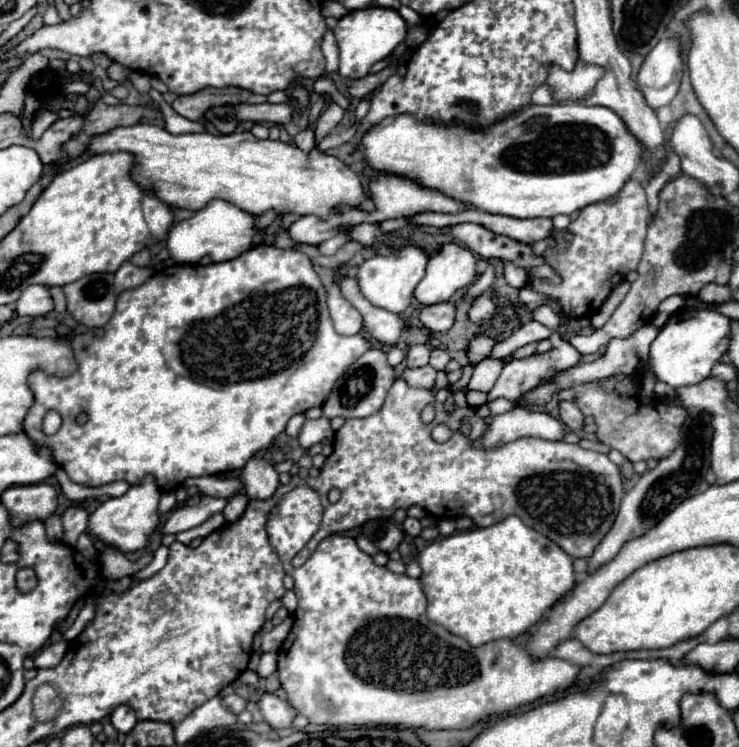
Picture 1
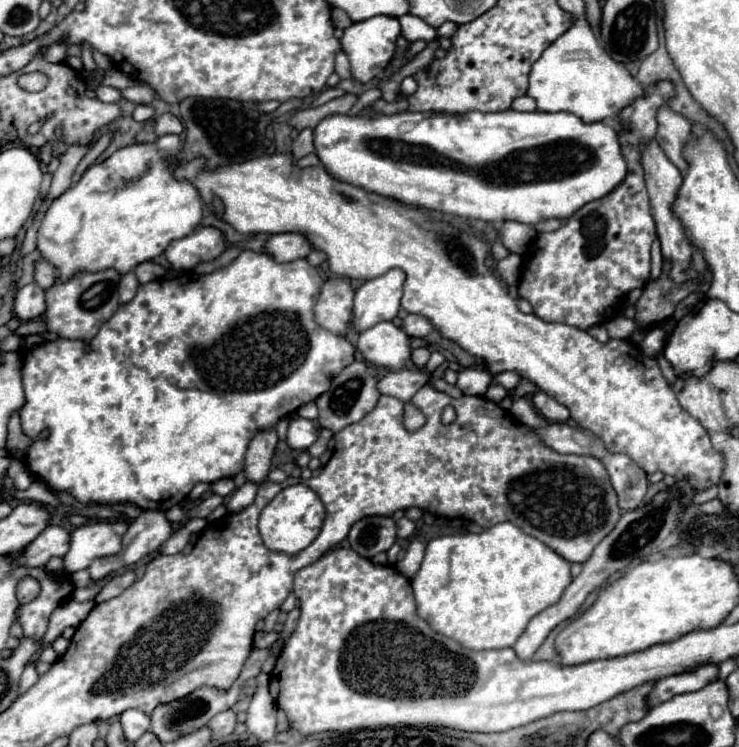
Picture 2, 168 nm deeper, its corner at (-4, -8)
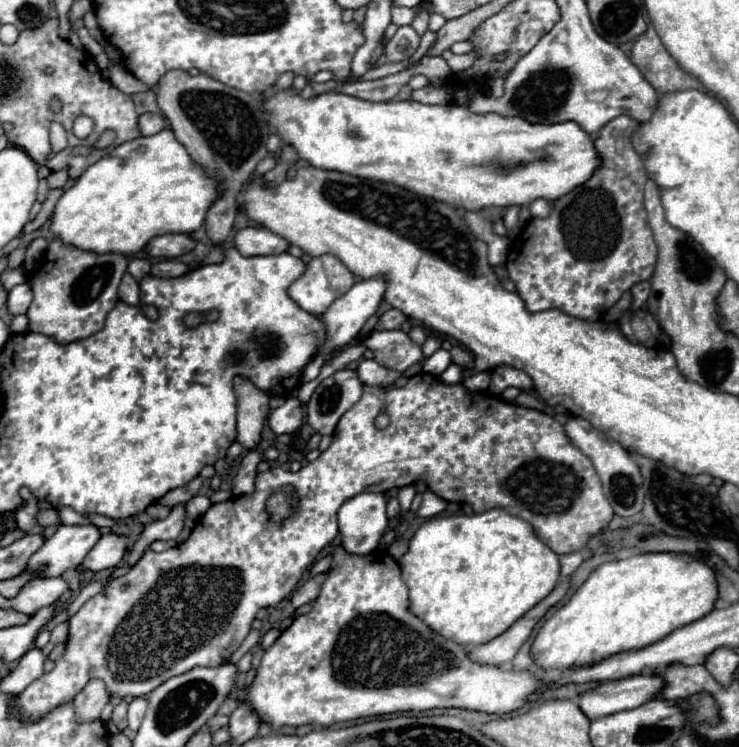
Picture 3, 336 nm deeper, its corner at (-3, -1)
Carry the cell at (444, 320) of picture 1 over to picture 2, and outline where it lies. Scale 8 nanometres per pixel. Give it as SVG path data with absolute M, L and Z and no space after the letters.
M406 315L402 319L402 331L410 337L426 337L428 333L432 333L432 325L426 317L422 315Z

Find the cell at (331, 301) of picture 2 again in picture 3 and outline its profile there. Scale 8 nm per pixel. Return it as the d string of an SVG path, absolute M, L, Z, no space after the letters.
M335 256L313 258L307 272L289 288L291 298L309 314L321 316L355 284L355 276Z

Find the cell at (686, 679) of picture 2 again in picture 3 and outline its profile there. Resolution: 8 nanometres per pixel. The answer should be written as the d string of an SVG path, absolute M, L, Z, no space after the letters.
M631 676L617 682L603 682L581 696L581 710L591 718L609 716L621 710L637 708L661 694L665 680L661 676Z

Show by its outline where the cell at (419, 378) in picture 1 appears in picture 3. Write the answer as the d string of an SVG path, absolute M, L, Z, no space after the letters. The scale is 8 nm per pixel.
M363 360L357 368L357 376L361 378L363 384L369 386L393 386L399 380L399 372L383 368L381 364L377 364L375 360Z

